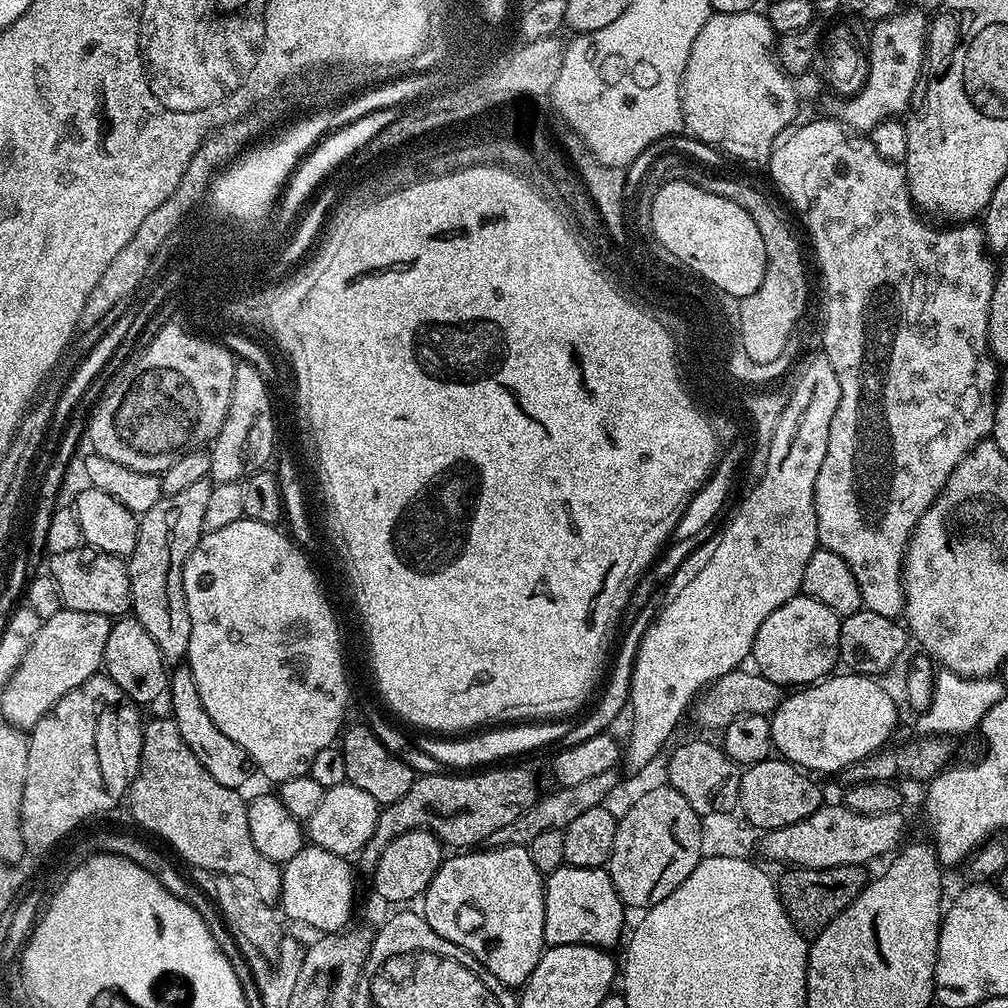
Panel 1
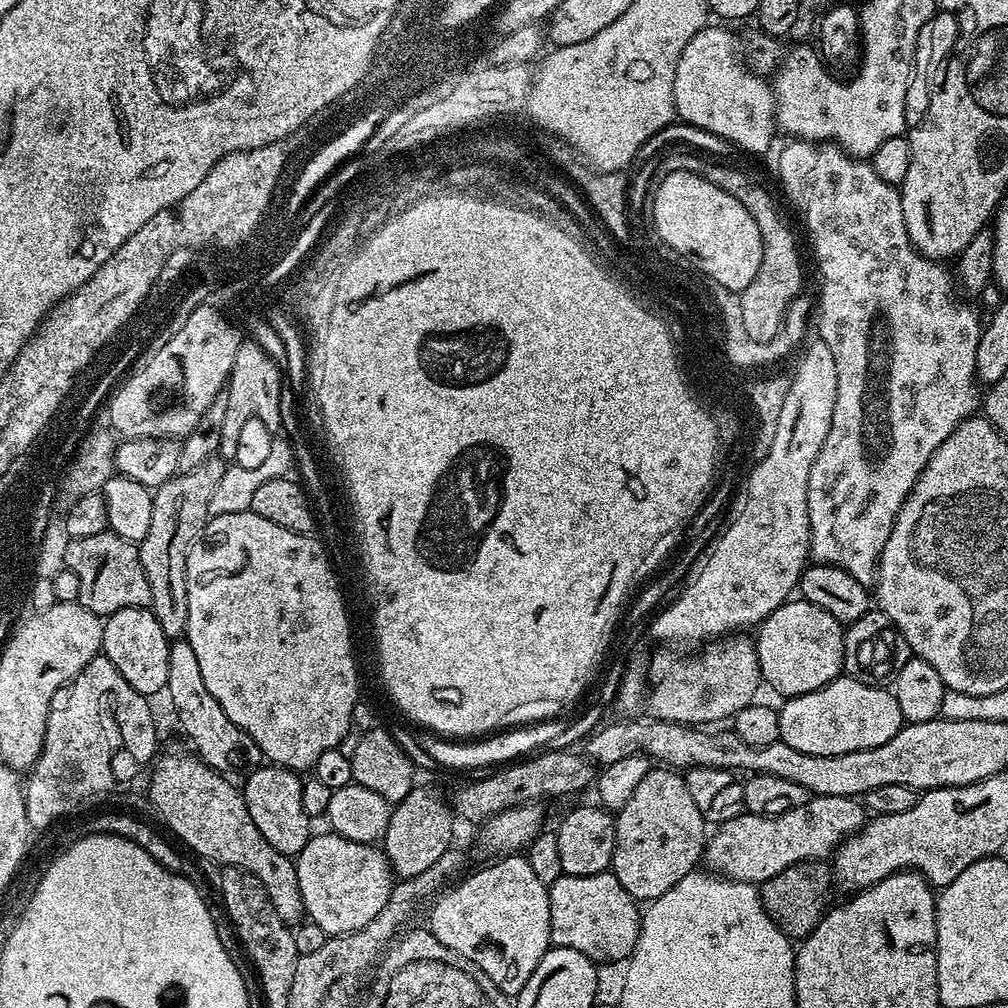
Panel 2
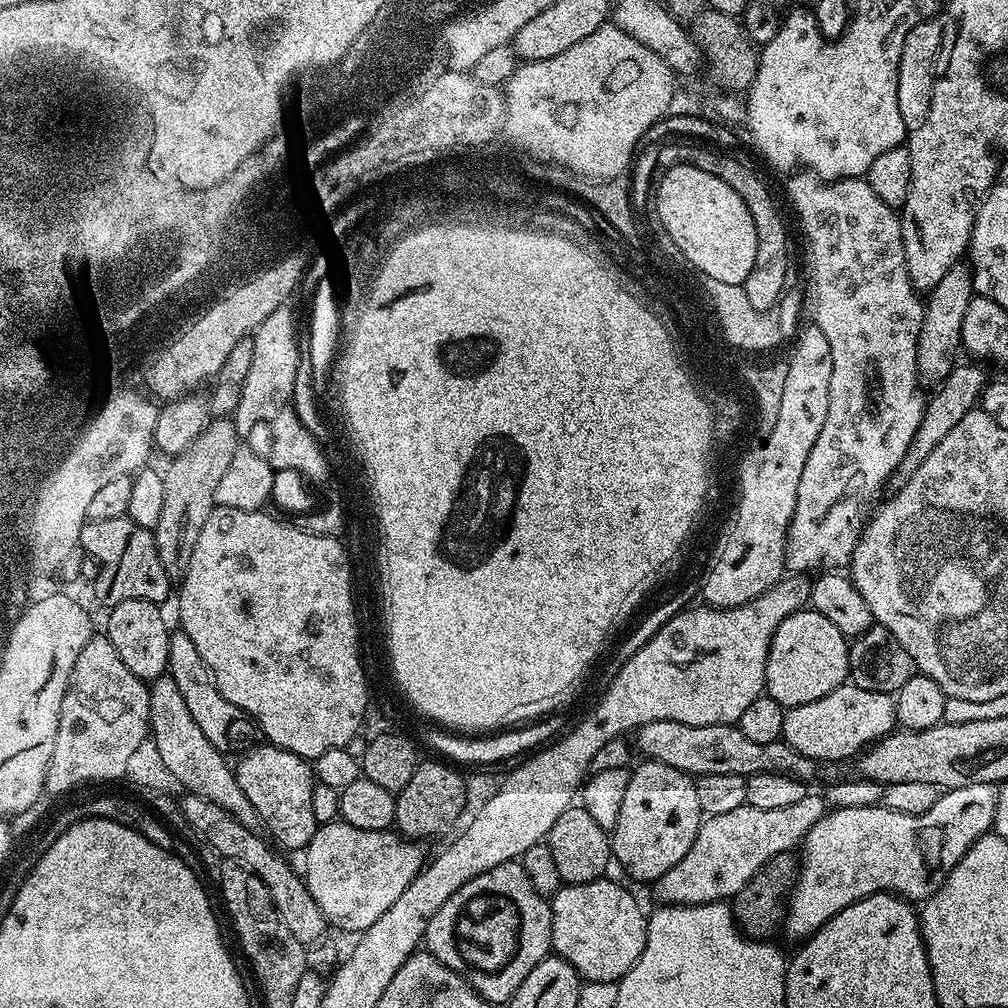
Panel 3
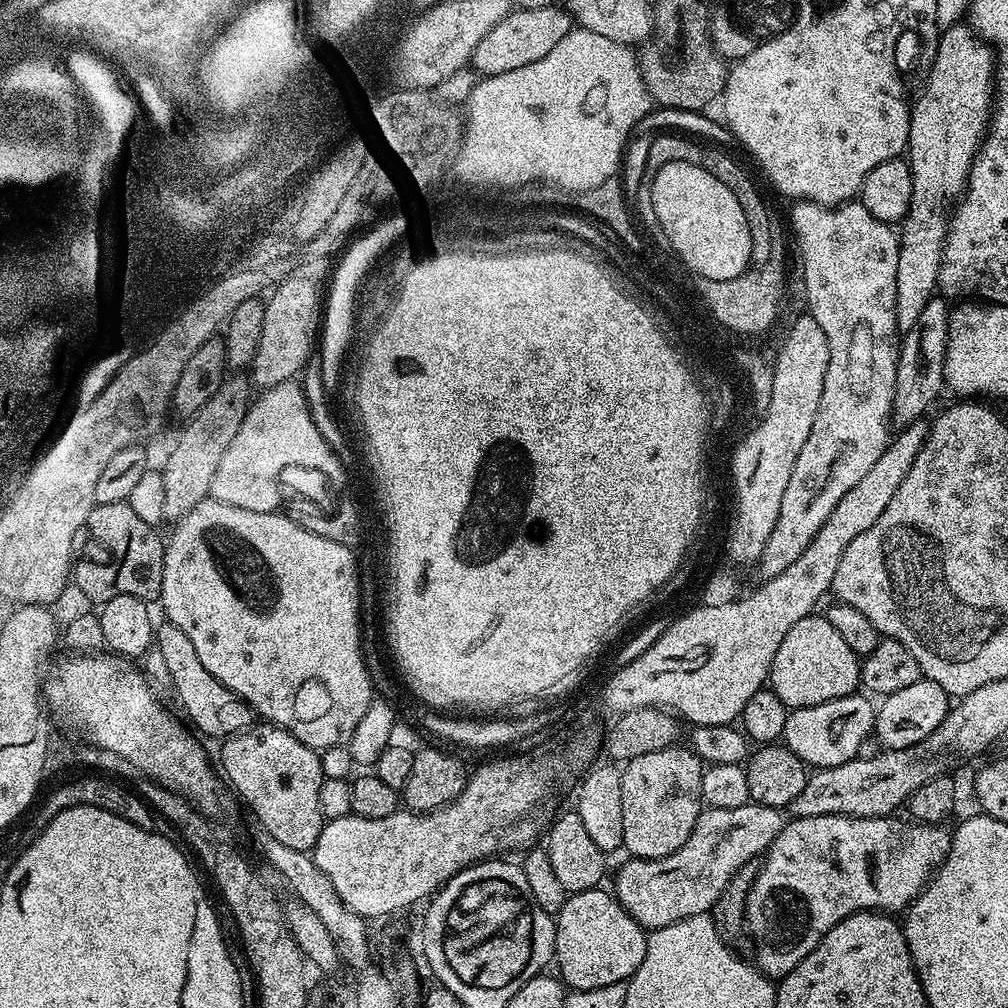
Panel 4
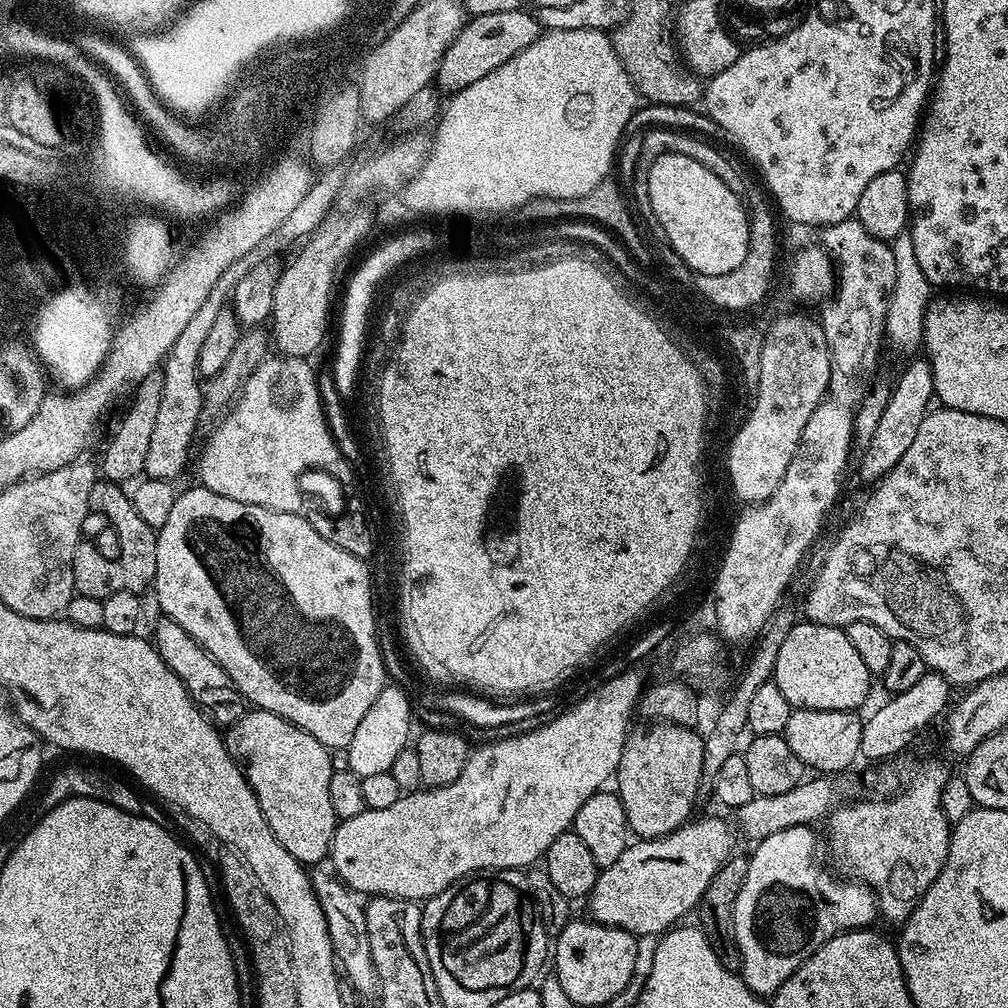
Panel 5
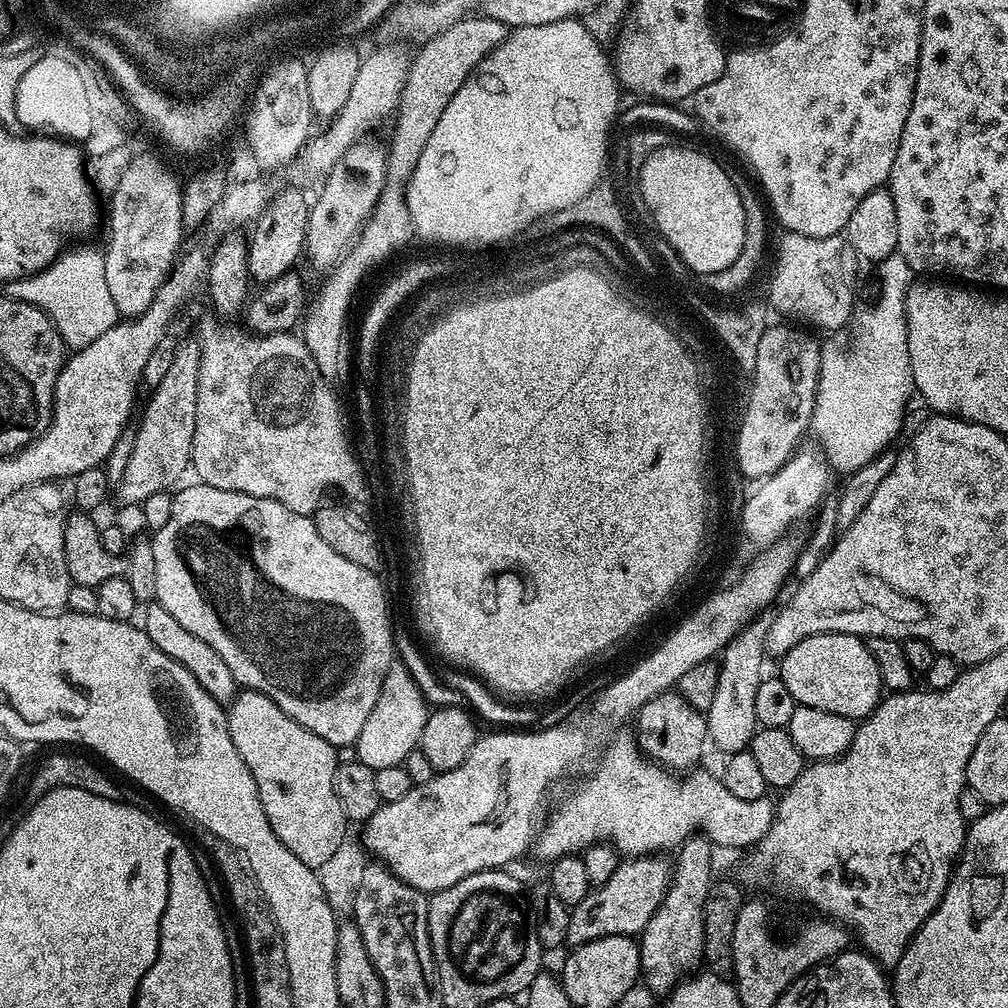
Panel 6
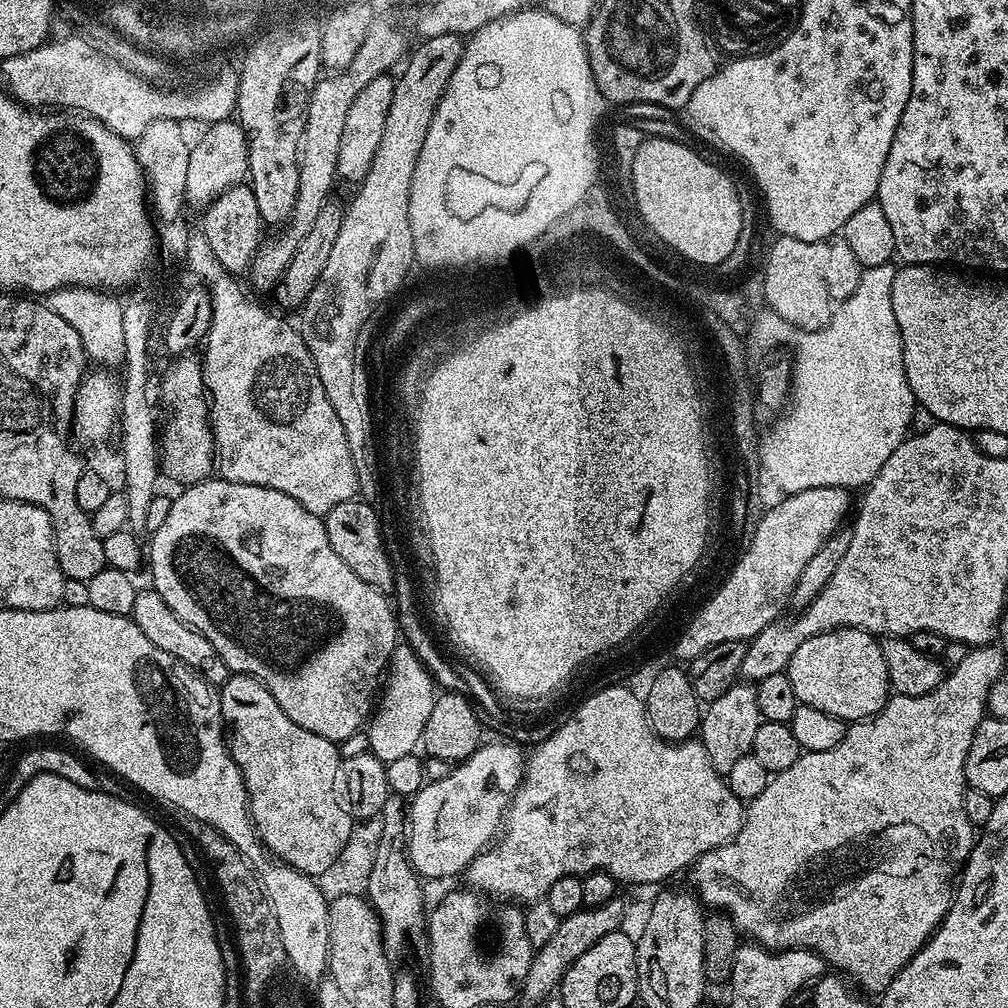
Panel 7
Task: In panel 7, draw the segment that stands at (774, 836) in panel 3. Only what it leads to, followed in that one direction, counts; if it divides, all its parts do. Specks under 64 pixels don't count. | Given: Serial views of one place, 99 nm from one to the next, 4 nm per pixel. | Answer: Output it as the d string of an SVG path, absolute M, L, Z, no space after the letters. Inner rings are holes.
M620 898L607 900L606 903L599 904L596 908L585 906L580 911L563 917L558 930L554 930L554 935L550 937L550 942L546 942L546 946L535 949L522 989L523 999L528 999L532 1004L537 1003L536 1005L549 999L559 989L560 980L568 965L574 963L578 958L582 958L582 954L586 954L586 950L590 950L590 946L594 946L594 942L598 942L598 938L615 932L621 927L620 919L624 916L622 900Z

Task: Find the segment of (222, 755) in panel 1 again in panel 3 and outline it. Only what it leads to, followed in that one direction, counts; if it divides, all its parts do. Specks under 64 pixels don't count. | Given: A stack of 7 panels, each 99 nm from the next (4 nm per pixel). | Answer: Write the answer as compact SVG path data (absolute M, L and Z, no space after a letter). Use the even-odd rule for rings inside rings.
M176 630L168 637L168 670L167 675L172 676L174 683L190 710L191 717L198 722L199 729L209 738L210 742L223 754L243 754L253 747L258 740L258 729L251 716L234 702L226 702L214 682L212 672L202 662L202 654L198 654L190 634L182 630ZM257 736L257 740L256 740Z

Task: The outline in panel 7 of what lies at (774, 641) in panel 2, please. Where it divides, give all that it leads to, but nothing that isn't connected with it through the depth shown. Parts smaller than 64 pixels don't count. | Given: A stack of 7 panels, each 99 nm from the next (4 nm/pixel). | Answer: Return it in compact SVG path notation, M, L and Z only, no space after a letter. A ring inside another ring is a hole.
M835 628L802 642L786 671L799 703L845 722L870 719L886 706L890 695L880 641L860 628Z

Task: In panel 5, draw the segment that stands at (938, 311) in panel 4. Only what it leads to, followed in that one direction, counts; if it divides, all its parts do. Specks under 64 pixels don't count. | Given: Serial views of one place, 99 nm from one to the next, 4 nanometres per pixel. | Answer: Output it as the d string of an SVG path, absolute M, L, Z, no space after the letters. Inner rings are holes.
M924 358L909 360L912 361L901 370L900 377L897 378L896 385L893 386L892 393L889 394L888 401L876 420L876 429L873 430L872 437L860 456L860 480L868 484L867 486L875 485L890 470L894 470L894 466L898 466L902 454L906 454L906 449L914 442L918 426L922 426L930 411L928 399L931 401L934 396L932 367Z

